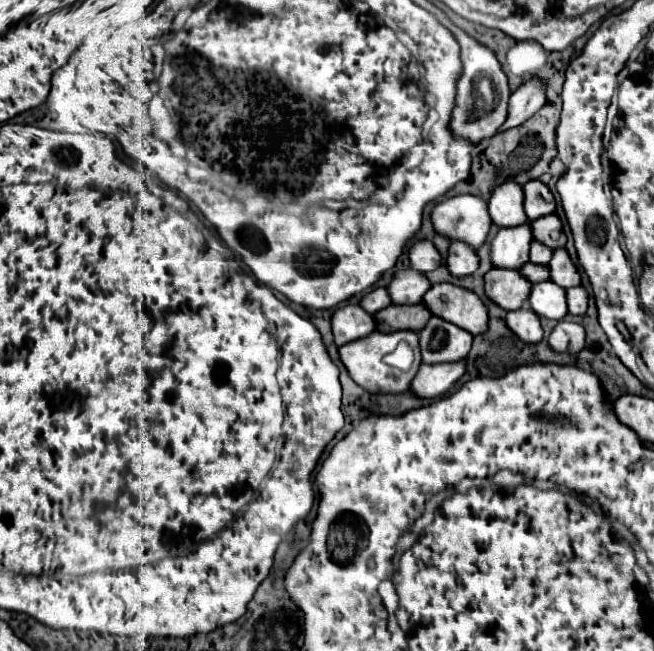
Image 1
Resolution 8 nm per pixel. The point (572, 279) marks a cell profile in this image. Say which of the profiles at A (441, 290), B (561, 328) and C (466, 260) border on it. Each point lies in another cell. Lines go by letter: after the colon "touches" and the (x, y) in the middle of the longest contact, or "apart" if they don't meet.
A: apart
B: apart
C: apart

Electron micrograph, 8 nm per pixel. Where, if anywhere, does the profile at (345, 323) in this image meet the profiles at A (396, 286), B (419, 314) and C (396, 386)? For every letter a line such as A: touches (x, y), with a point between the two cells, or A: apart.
A: apart
B: touches (374, 322)
C: touches (357, 339)

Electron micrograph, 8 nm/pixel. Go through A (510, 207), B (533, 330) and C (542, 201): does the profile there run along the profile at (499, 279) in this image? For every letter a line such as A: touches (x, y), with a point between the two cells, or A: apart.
A: apart
B: touches (516, 309)
C: apart

